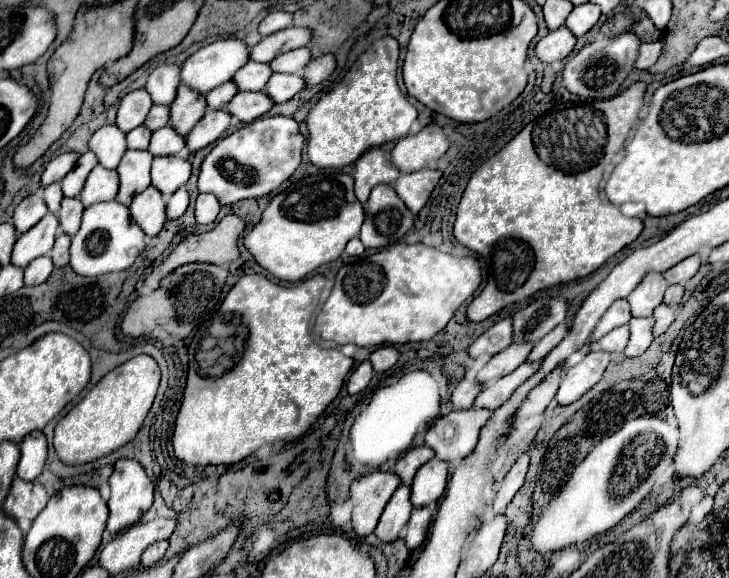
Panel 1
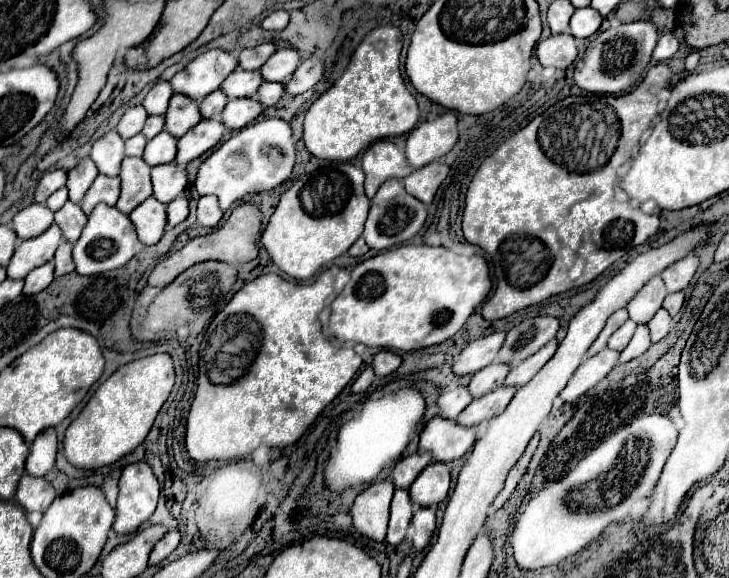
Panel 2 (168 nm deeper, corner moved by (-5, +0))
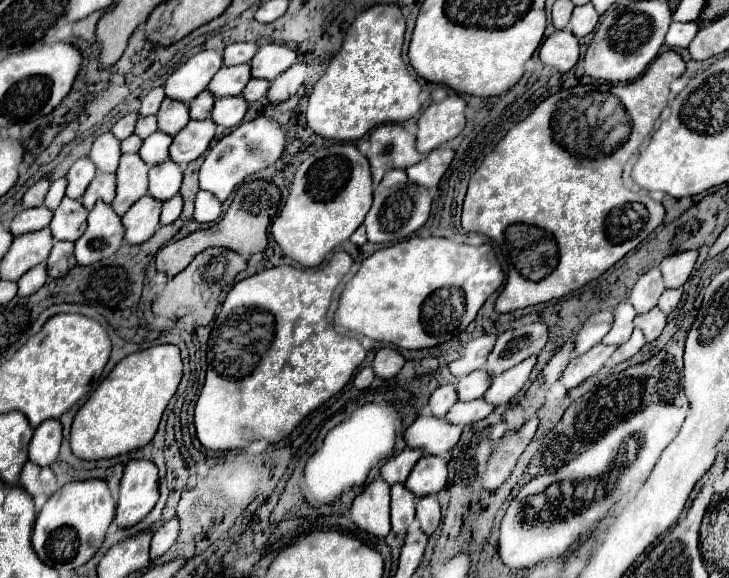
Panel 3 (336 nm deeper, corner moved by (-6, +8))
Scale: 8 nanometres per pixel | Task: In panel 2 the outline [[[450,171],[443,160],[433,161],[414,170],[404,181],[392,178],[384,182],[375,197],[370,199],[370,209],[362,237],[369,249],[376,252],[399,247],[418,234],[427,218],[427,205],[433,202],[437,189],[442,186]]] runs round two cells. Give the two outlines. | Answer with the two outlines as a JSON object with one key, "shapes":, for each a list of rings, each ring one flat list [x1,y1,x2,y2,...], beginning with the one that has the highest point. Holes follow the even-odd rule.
{"shapes":[[[443,160,426,164,423,168,418,168,405,177,405,191,408,191,408,195,419,199,425,205,429,205,433,202,437,189,442,186,449,171,450,166,447,166]],[[392,178,384,182,375,197,370,199,370,209,362,237,369,245,369,249,372,248,376,252,393,249,416,236,422,230,426,218,427,205,408,195,408,191,404,188,404,181]]]}

